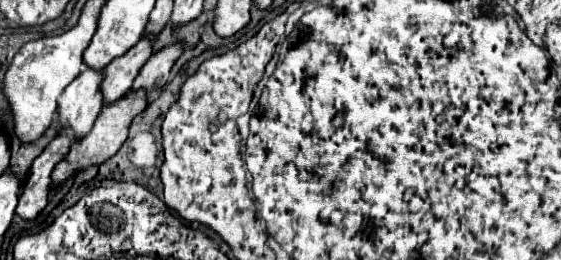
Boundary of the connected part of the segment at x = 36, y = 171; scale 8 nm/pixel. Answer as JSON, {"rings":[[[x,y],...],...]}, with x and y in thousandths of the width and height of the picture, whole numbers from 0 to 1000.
{"rings":[[[100,527],[96,542],[89,542],[78,588],[64,604],[64,619],[53,642],[53,665],[39,696],[29,796],[32,835],[57,850],[82,796],[89,735],[89,665],[121,596],[121,581],[125,581],[125,542],[118,542],[118,527]]]}

